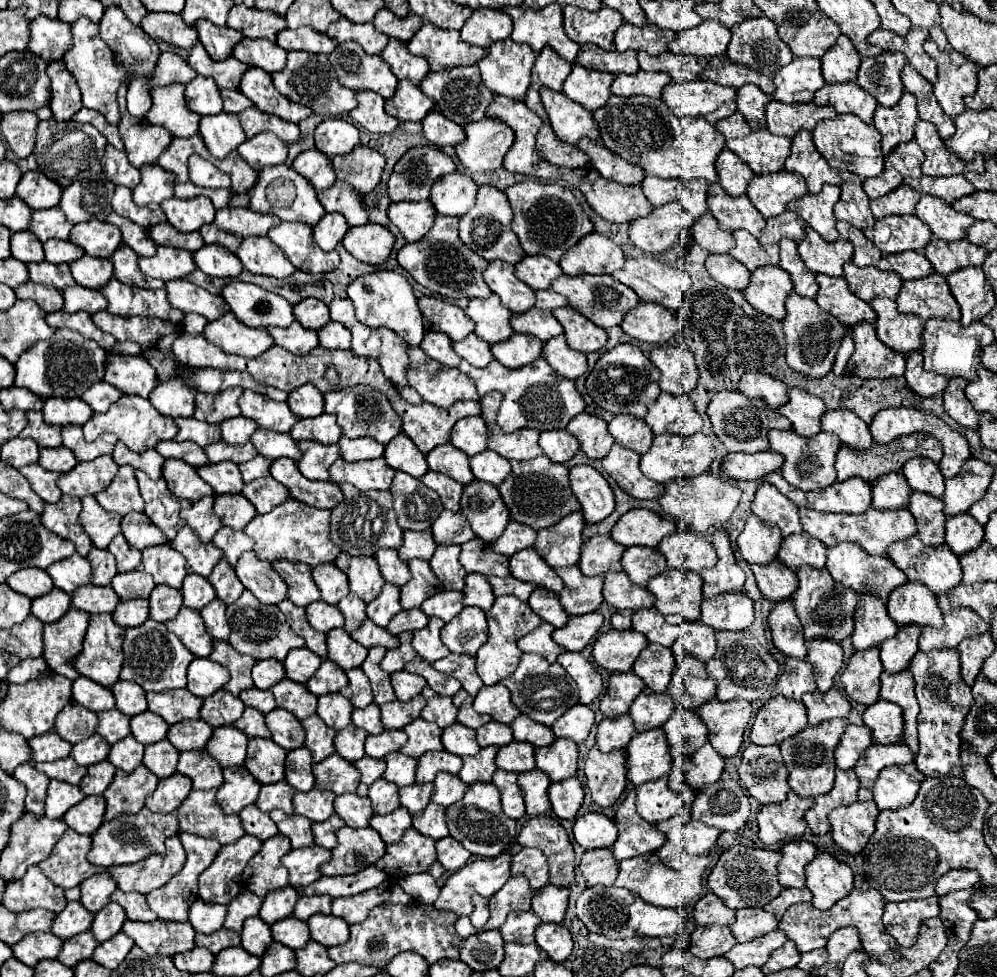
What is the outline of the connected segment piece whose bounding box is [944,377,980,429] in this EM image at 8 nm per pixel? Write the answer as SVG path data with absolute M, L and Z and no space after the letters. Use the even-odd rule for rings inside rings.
M960 377L950 379L950 383L948 383L946 391L944 391L944 409L962 427L976 429L980 415L972 409L972 403L964 395L964 389L966 389L964 379L960 379Z

